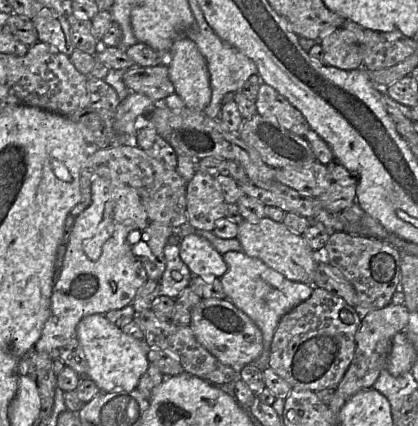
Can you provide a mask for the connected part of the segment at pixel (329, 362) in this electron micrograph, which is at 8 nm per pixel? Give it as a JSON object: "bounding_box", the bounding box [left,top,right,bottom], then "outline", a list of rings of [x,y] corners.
{"bounding_box":[268,287,362,392],"outline":[[[314,287],[311,296],[286,313],[275,330],[268,361],[274,370],[292,388],[317,392],[333,387],[336,389],[346,373],[355,353],[355,335],[360,326],[362,313],[348,305],[341,297],[324,289]]]}

